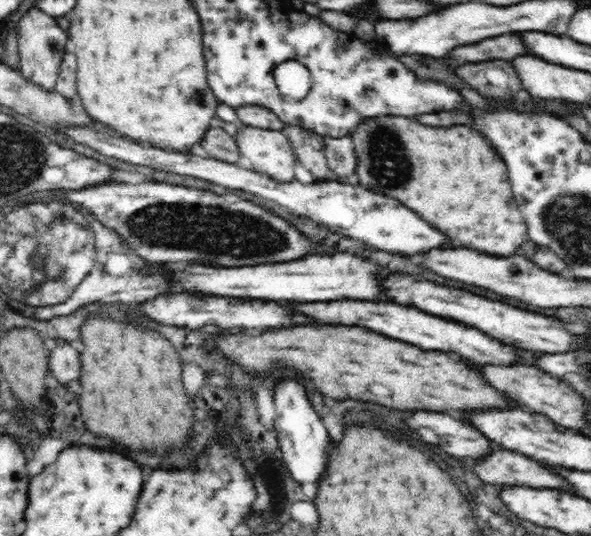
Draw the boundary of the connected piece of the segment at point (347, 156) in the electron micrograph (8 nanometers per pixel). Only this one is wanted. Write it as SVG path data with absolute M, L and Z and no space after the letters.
M352 132L338 138L330 136L323 138L329 169L345 181L348 181L348 178L356 172L356 164L358 164L350 134Z

